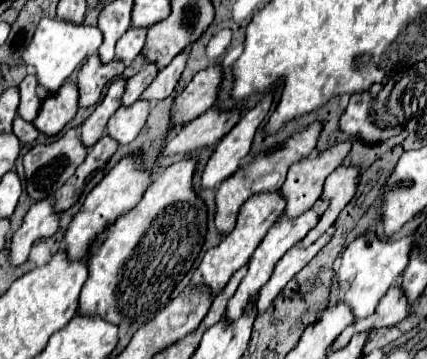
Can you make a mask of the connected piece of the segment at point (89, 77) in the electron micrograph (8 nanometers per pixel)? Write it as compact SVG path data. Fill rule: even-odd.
M97 54L89 56L89 60L79 70L79 106L87 108L99 102L103 88L125 70L123 60L113 60L111 64L103 64Z

